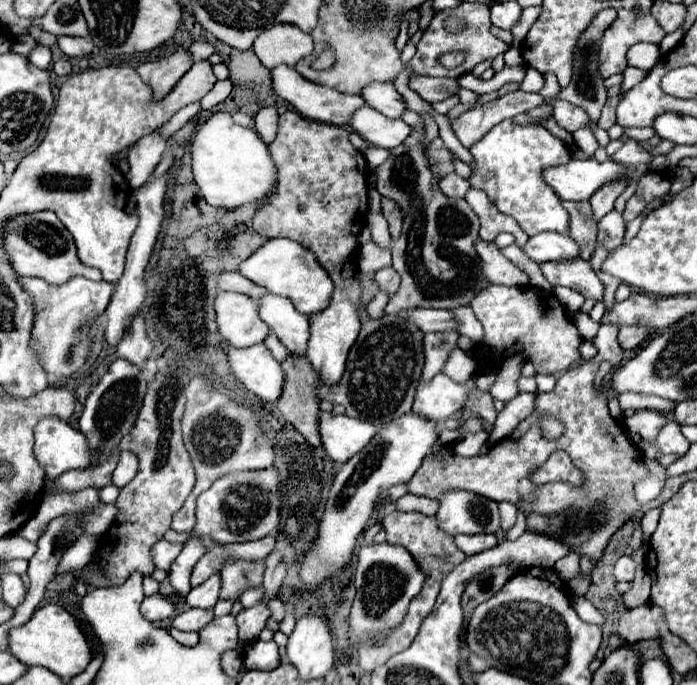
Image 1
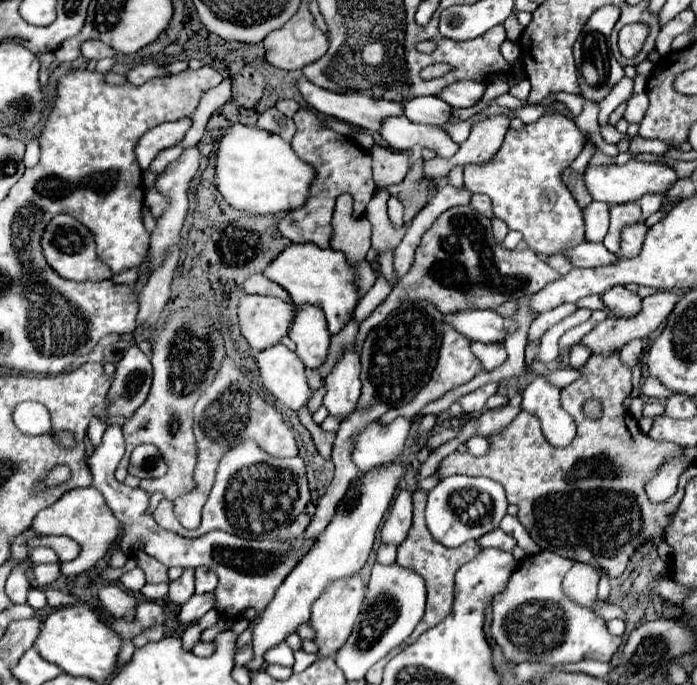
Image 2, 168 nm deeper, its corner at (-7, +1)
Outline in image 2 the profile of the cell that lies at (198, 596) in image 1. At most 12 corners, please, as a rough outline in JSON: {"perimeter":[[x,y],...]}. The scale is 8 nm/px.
{"perimeter":[[212,593],[192,595],[178,613],[180,625],[196,623],[214,607]]}

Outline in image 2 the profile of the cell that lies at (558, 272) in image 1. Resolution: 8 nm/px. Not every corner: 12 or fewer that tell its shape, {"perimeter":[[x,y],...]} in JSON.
{"perimeter":[[612,287],[602,301],[616,317],[634,317],[642,309],[642,297]]}

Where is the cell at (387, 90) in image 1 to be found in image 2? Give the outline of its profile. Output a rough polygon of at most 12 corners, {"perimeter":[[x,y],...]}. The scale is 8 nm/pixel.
{"perimeter":[[414,97],[404,115],[414,123],[446,125],[454,107],[440,97]]}

